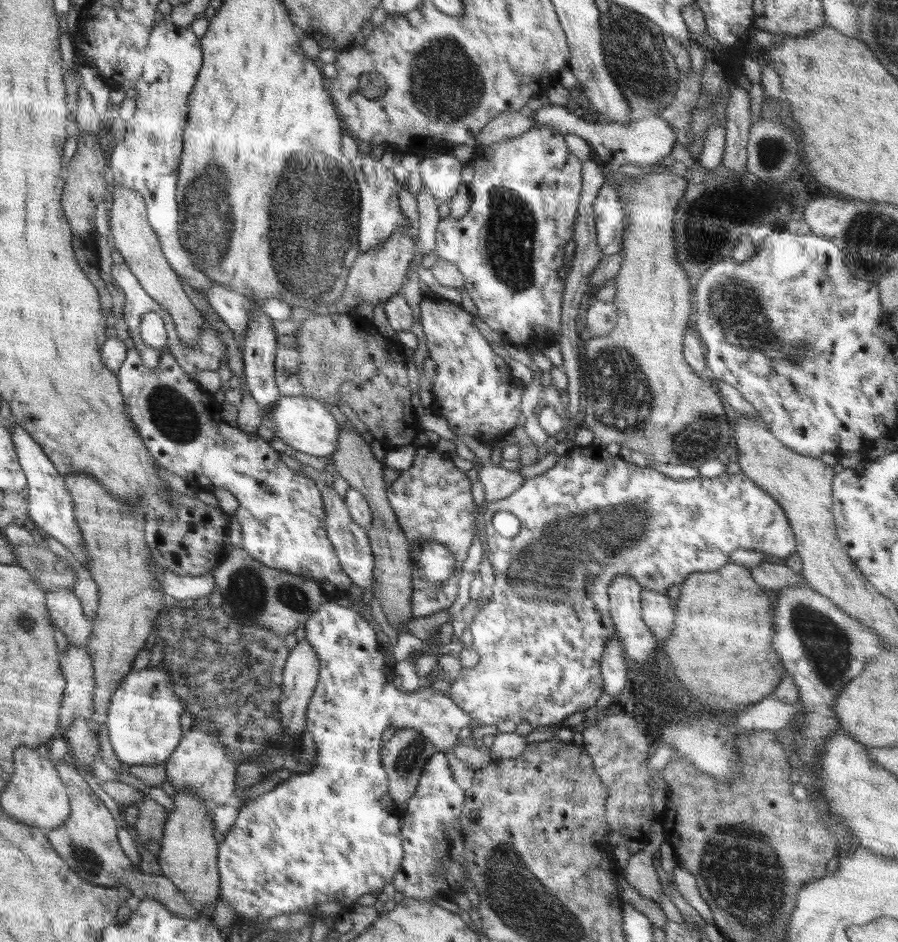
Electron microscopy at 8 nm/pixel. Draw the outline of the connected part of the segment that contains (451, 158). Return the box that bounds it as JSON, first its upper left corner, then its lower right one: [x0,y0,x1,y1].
[418,153,464,202]

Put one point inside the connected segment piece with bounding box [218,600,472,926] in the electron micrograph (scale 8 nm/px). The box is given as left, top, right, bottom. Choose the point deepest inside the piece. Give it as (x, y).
(317, 842)

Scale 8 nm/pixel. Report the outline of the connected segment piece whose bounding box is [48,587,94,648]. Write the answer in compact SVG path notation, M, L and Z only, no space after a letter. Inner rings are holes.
M66 587L50 592L48 604L50 616L54 616L54 622L58 624L60 632L64 633L69 643L86 648L88 635L94 629L94 620L84 616L80 599L74 591Z

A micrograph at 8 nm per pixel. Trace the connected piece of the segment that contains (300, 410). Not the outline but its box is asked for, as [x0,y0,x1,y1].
[262,395,338,456]

